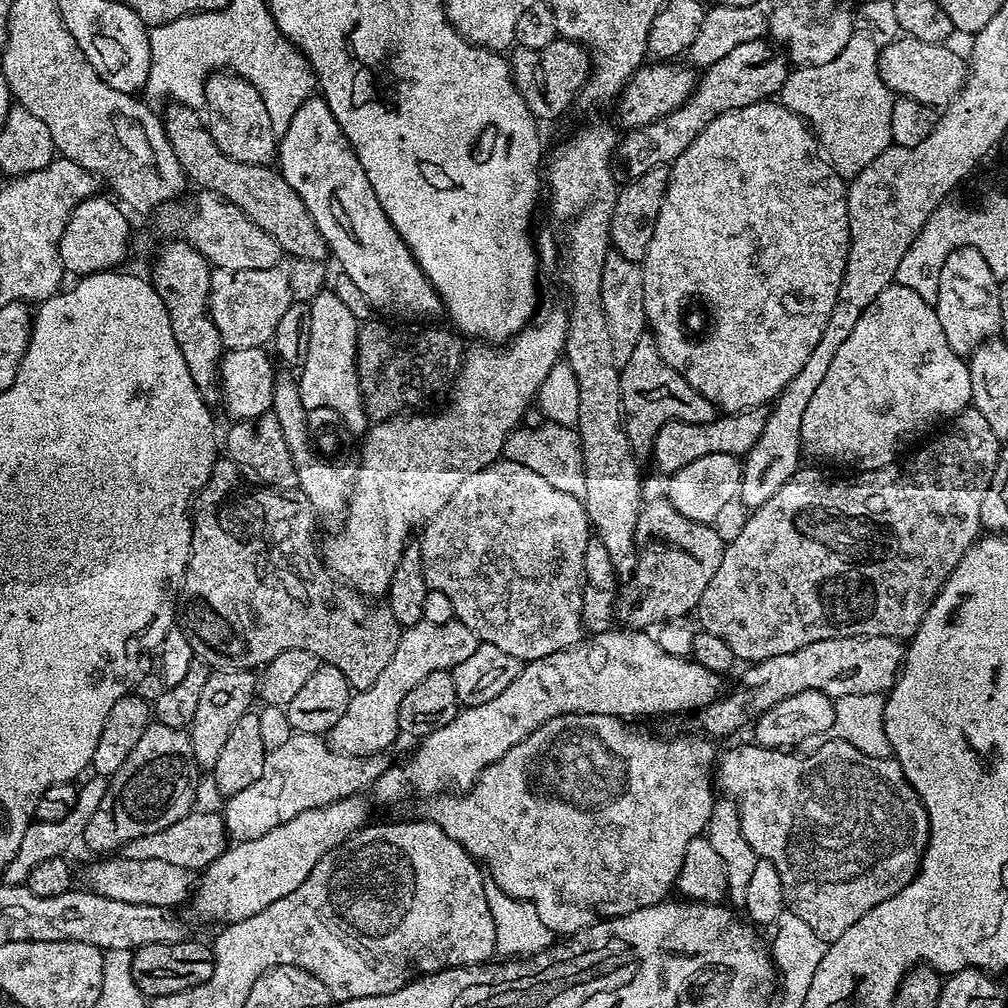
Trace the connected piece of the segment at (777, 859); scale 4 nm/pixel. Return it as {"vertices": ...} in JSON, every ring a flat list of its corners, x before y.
{"vertices":[[828,738,824,742,825,744,817,752,812,752,809,756,792,756,796,754,778,748,763,748,755,742,740,744,737,748,722,753,721,756,719,753,714,764,714,780,719,791,721,788,724,791,721,793,735,803,746,842,750,842,759,859,774,862,778,870,778,878,782,878,787,911,802,918,802,921,818,934,818,938,831,942,842,938,842,934,846,934,846,930,850,930,850,926,854,926,854,922,858,922,862,914,870,914,870,910,874,910,878,902,886,902,886,898,894,898,898,890,905,888,916,877,928,845,928,815,920,795,912,789,908,779,901,773,900,763,896,759,870,758,862,754,862,750,850,746,850,742,845,740]]}

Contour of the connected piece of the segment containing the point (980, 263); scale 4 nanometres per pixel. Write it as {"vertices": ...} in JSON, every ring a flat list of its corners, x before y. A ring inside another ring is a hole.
{"vertices":[[956,248,946,262,942,262,934,307,938,322,942,322,942,334,946,334,946,342,950,342,950,350,954,350,954,354,967,358,978,346,1001,335,1000,285,1001,281,976,249]]}

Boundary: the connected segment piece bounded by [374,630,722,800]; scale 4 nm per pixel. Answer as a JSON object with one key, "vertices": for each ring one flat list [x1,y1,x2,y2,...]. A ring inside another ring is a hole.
{"vertices":[[609,630,597,632,591,638,581,639,573,648,558,650,558,654,546,654,546,658,527,661,521,667,518,678,498,694,498,698,490,698,490,702,482,702,482,706,461,707,460,713,442,730,434,730,434,734,423,737,412,756,412,761,405,768,392,768,383,771,374,785,384,800,400,800,411,788,417,788,424,796,435,797,444,794,452,787,456,794,467,793,475,784,476,779,506,750,518,746,534,730,538,730,546,722,565,714,577,712,593,712,594,714,610,714,621,718,632,716,672,716,675,712,692,712,703,710,708,704,720,699,721,673,708,670,706,666,697,664,687,656,675,656,662,650,657,637,644,630]]}

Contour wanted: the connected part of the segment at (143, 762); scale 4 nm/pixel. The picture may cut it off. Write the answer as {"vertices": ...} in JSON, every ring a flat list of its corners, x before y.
{"vertices":[[155,722,149,724,146,734,138,738,138,746,130,750,126,762,122,762,122,766,110,778,108,793,102,798,102,806,98,806,98,810,94,810,94,818,86,822,82,844,92,852,100,852,96,854,108,854,113,850,123,849,125,844,134,842,134,838,143,838,145,834,155,834,158,830,166,830,166,826,174,826,174,822,193,811,195,804,192,803,196,800,196,775,198,769,194,758,194,746,190,746,187,731]]}

